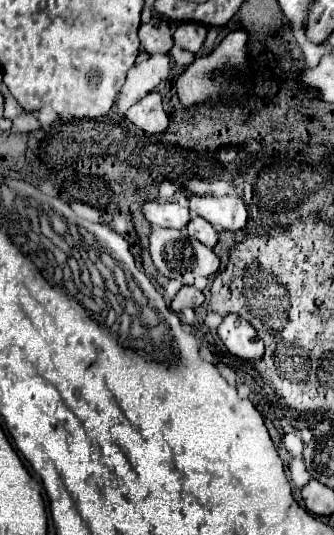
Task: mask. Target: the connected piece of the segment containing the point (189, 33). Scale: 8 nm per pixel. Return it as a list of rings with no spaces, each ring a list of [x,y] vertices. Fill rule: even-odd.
[[[181,22],[173,34],[175,44],[189,52],[197,52],[201,48],[205,36],[207,36],[207,26],[199,24],[199,22]]]

